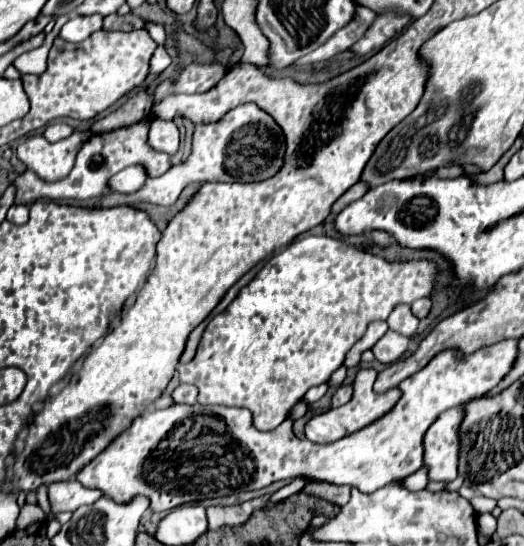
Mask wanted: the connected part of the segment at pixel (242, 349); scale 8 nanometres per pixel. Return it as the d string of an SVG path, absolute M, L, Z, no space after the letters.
M310 235L310 237L304 237L304 239L298 239L294 241L286 251L278 253L276 257L272 257L262 269L260 273L238 293L238 297L226 307L226 311L222 311L220 315L216 315L200 343L198 343L198 349L196 349L196 355L194 359L188 363L188 365L180 365L178 367L178 373L180 373L180 383L190 383L190 385L196 385L198 387L198 403L200 405L228 405L228 407L246 407L252 411L252 417L256 421L256 429L258 431L272 431L274 427L278 427L292 411L292 407L304 397L304 393L310 389L310 387L316 387L316 385L322 385L322 383L328 383L330 375L344 363L344 355L348 353L348 349L364 335L368 323L376 321L376 319L388 319L390 311L400 305L400 303L406 303L410 305L412 301L416 299L422 299L422 297L430 297L432 291L434 291L434 285L436 285L436 277L438 277L438 265L434 261L428 261L428 259L412 259L412 261L386 261L384 257L378 257L378 255L372 255L364 249L358 249L346 241L340 241L340 239L334 239L334 237L326 237L326 235Z

